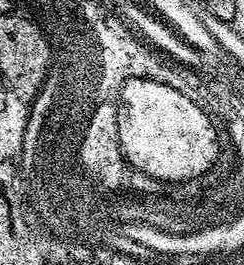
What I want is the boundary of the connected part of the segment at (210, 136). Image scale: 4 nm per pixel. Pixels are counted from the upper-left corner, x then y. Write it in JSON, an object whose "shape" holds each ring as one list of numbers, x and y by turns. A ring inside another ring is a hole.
{"shape":[[131,79,119,93,118,124,119,144,126,160,139,173,168,184,201,180,217,165,218,146,213,132,213,118,205,114,198,105,167,84,151,79]]}

